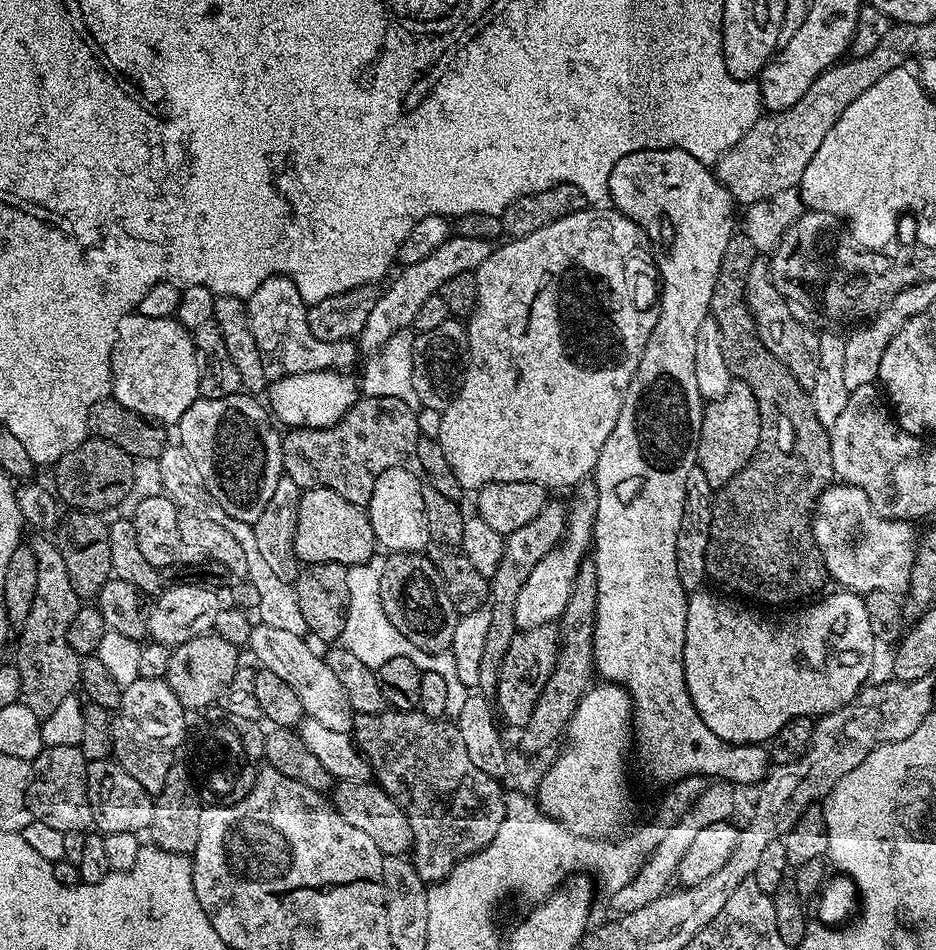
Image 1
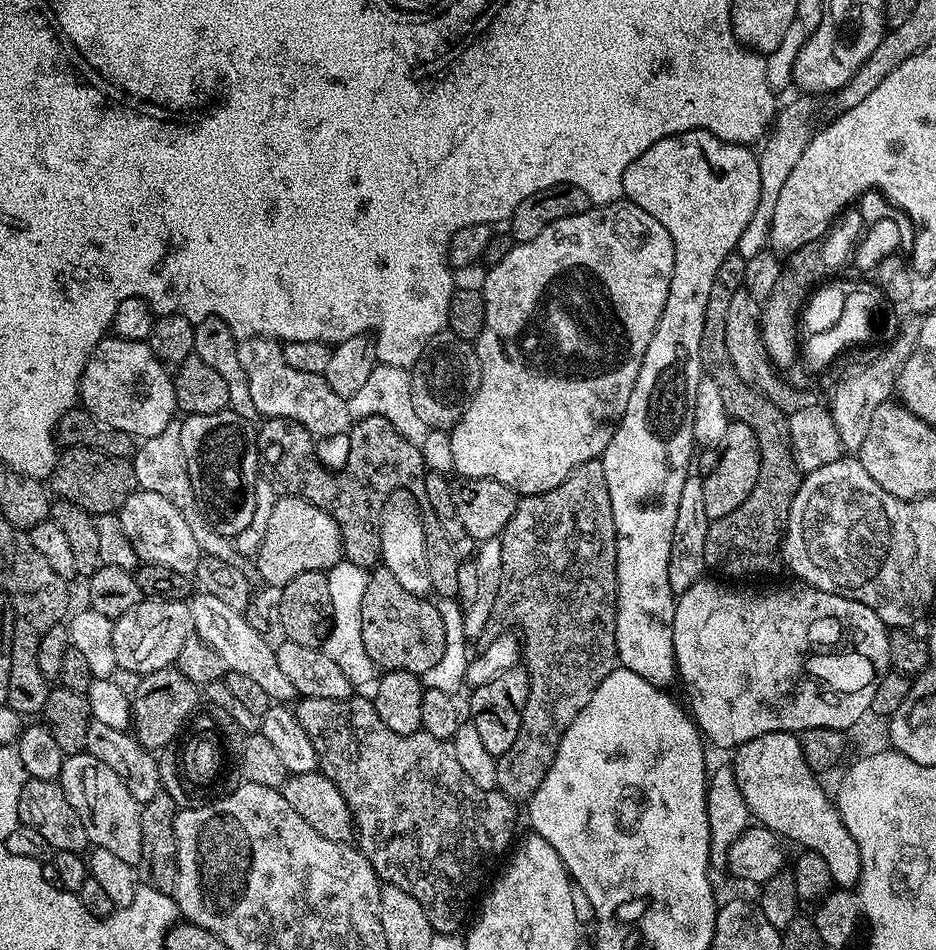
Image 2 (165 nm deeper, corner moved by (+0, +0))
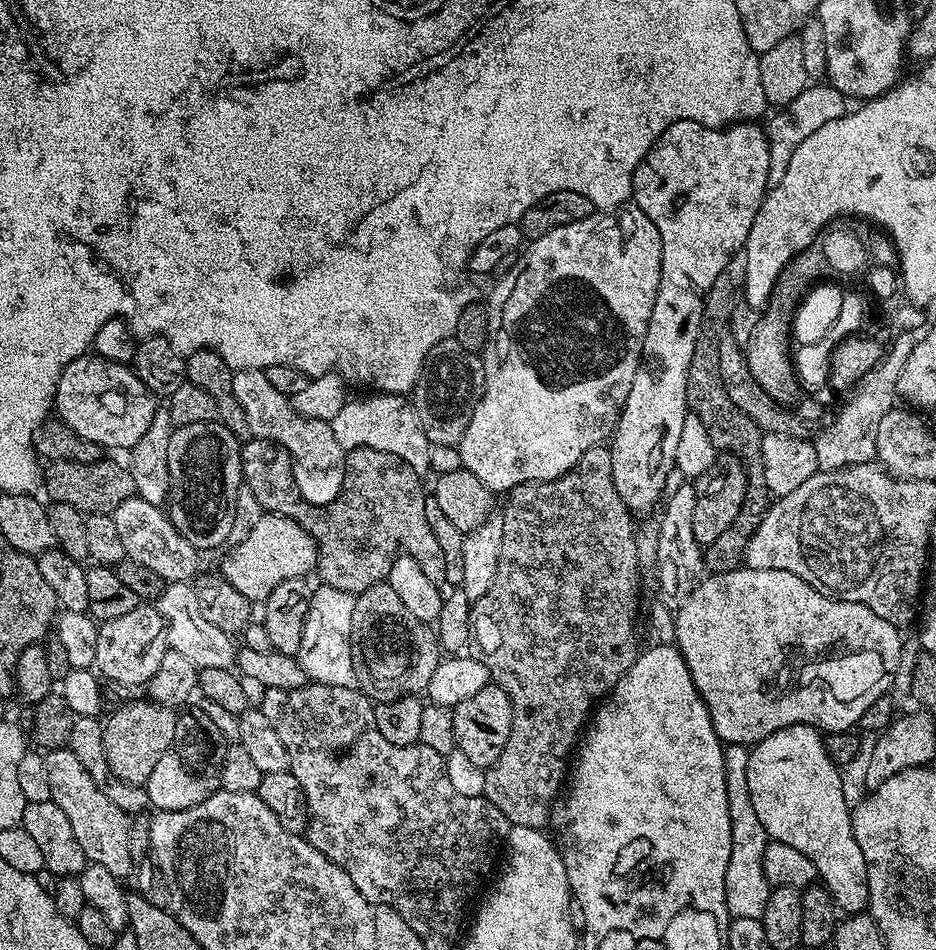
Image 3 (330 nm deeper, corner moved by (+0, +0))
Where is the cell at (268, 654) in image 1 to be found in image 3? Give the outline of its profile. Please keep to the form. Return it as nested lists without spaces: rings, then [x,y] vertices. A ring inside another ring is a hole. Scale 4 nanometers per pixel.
[[[168,582],[158,601],[160,616],[168,634],[168,647],[173,652],[182,654],[188,661],[194,662],[196,669],[232,668],[237,645],[232,644],[233,637],[218,630],[206,618],[202,618],[202,609],[198,606],[195,587],[188,582]]]

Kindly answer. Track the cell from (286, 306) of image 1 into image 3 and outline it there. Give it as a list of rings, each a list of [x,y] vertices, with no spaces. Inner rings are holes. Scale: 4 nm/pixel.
[[[241,368],[233,371],[232,385],[234,398],[238,398],[238,406],[242,406],[242,414],[246,414],[246,426],[250,426],[253,437],[258,440],[273,440],[287,450],[293,462],[293,478],[301,497],[306,502],[326,505],[338,498],[343,484],[343,462],[346,450],[338,446],[338,438],[334,438],[334,430],[327,420],[305,420],[292,409],[289,397],[279,393],[270,384],[266,374],[259,368]]]

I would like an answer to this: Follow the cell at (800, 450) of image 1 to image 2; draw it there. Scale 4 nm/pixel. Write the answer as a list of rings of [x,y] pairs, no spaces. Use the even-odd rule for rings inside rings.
[[[738,255],[727,256],[718,266],[714,274],[714,286],[710,286],[710,298],[706,298],[706,318],[702,322],[702,339],[699,346],[700,367],[709,379],[718,382],[719,393],[722,402],[731,419],[751,426],[755,430],[760,446],[760,468],[758,481],[750,492],[750,497],[734,510],[734,514],[726,514],[726,518],[718,518],[711,521],[706,530],[706,550],[704,551],[704,563],[709,569],[716,572],[725,572],[728,576],[756,576],[759,572],[768,572],[778,564],[778,553],[782,548],[785,522],[788,520],[789,508],[792,505],[794,494],[800,488],[802,479],[799,468],[791,457],[791,444],[789,442],[789,426],[787,413],[778,410],[768,398],[754,390],[748,383],[742,381],[730,362],[729,354],[724,345],[724,331],[726,330],[726,313],[730,306],[730,298],[733,294],[741,291],[744,284],[744,262]]]

